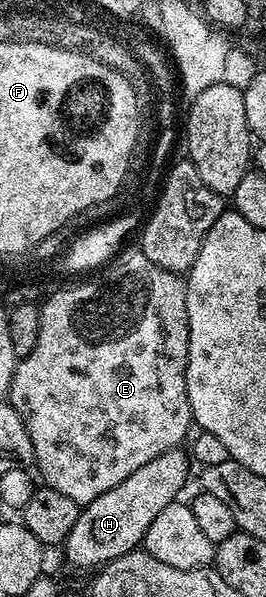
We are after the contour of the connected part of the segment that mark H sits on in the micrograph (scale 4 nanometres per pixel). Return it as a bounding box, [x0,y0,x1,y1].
[62,449,190,570]

